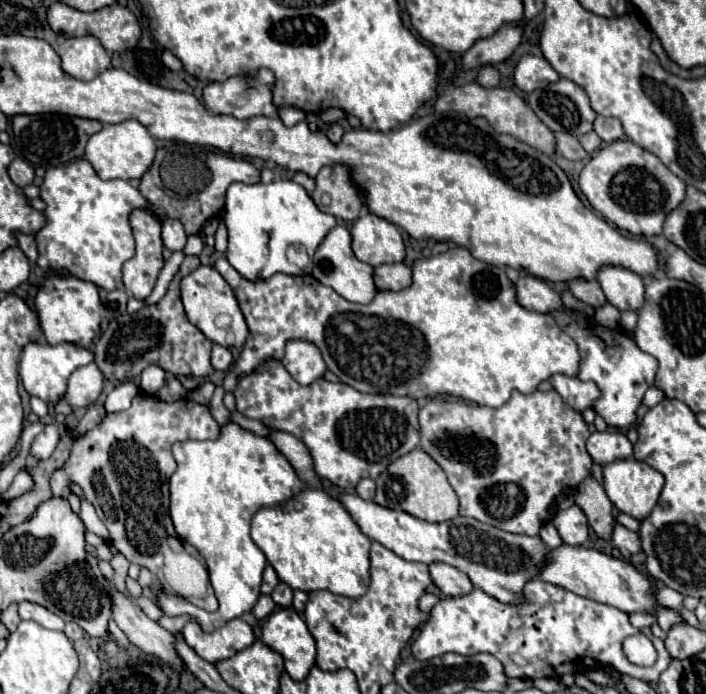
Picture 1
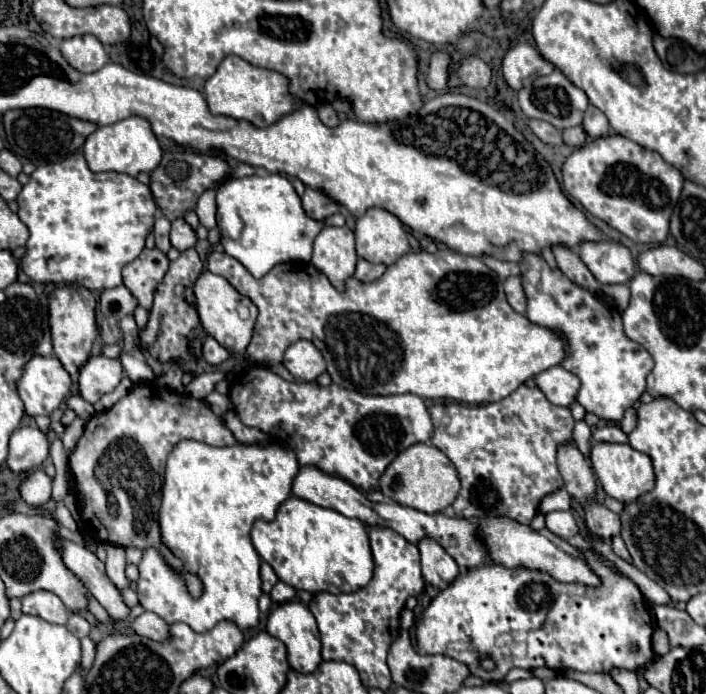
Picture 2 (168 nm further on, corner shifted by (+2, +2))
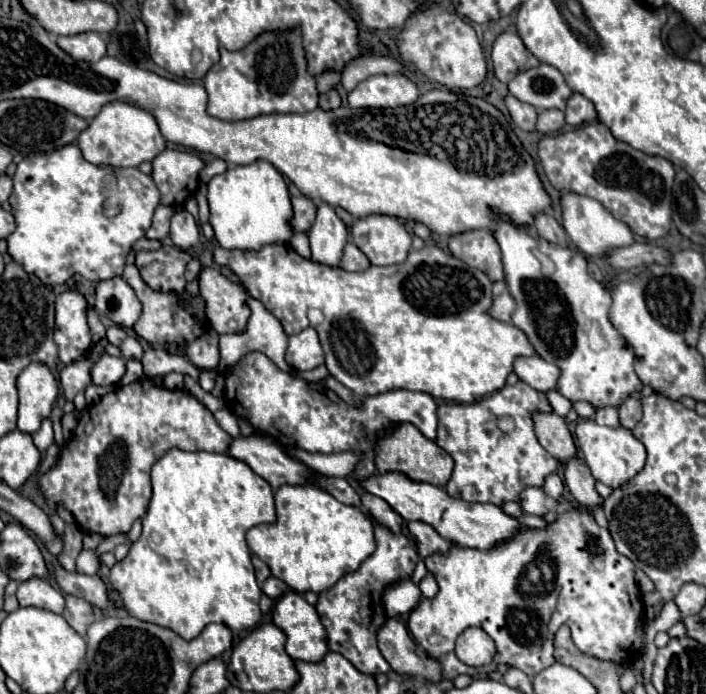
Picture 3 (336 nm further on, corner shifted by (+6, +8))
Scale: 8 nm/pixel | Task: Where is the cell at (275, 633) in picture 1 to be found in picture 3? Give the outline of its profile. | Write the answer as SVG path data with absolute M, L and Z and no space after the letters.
M287 591L283 597L279 597L275 601L273 607L273 623L287 635L287 655L291 659L299 659L299 661L309 661L309 663L317 663L323 659L323 655L327 653L327 641L325 641L325 629L319 621L319 615L315 611L313 605L309 605L305 601L305 597L297 591Z

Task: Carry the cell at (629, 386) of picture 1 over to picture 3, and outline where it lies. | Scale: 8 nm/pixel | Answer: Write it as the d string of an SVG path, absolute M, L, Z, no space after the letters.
M503 219L495 239L503 253L505 281L517 303L513 325L529 337L539 357L561 369L559 393L573 403L587 401L603 409L619 407L633 391L641 391L643 383L633 369L635 353L607 317L611 293L589 277L583 253L535 239Z

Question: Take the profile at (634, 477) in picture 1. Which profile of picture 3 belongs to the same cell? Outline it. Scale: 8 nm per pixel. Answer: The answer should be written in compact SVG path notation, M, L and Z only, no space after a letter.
M587 419L587 421L579 421L577 423L575 435L577 435L579 449L583 453L583 459L585 459L587 467L591 469L593 477L597 481L613 487L613 489L625 485L645 465L647 453L643 449L643 443L635 441L635 437L633 437L633 433L629 429L623 429L623 427L619 427L619 429L607 429L607 427L595 425L595 421Z

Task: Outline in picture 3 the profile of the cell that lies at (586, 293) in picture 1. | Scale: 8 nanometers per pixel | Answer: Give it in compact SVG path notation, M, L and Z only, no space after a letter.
M537 215L535 217L535 227L539 231L539 237L547 239L549 243L555 243L559 247L569 247L565 229L555 221L553 215Z

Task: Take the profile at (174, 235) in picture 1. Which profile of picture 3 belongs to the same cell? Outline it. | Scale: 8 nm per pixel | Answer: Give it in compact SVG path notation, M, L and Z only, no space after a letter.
M177 211L171 219L171 239L179 249L189 249L199 241L195 219L187 211Z

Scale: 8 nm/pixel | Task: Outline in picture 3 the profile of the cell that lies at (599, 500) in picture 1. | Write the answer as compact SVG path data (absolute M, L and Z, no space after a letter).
M537 413L535 415L535 433L543 449L555 457L561 465L577 457L577 447L567 429L563 417L555 413Z

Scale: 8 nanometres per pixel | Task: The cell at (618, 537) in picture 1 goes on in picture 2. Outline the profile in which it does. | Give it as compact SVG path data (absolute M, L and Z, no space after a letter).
M589 499L583 505L583 509L585 509L585 523L593 535L601 537L605 543L609 543L613 535L619 535L621 529L619 515L615 515L595 499Z

